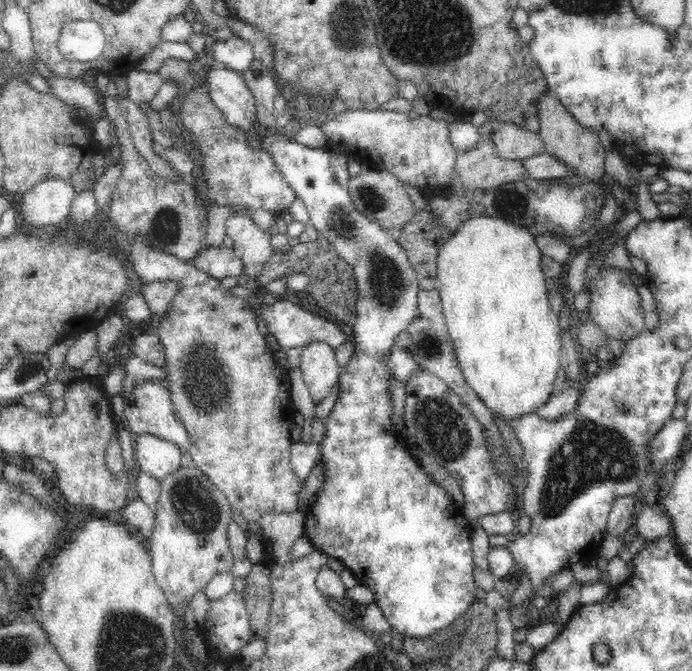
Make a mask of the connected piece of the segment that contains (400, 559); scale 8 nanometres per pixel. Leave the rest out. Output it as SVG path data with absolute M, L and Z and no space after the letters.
M214 64L205 75L212 102L223 112L231 125L244 128L250 136L254 134L259 139L257 144L261 144L261 148L272 155L296 197L304 202L311 224L318 234L333 244L340 258L352 265L357 280L357 303L351 329L355 349L350 360L340 369L338 400L330 415L324 420L326 432L319 443L319 461L324 465L324 479L320 490L304 510L305 536L310 539L312 547L316 550L341 560L344 566L352 571L359 584L369 586L374 593L375 603L382 609L391 628L402 636L420 638L423 642L428 642L432 634L452 626L458 618L462 618L468 612L468 608L476 599L478 586L475 583L472 559L472 528L468 527L463 507L454 501L444 488L434 483L419 466L416 458L413 458L411 452L406 449L408 442L401 435L401 427L392 419L390 384L395 378L384 358L388 356L390 348L395 346L396 336L406 331L408 324L416 316L418 294L421 290L418 287L418 273L398 240L401 229L388 230L378 220L372 220L356 210L347 188L335 181L335 173L331 169L330 149L302 146L294 139L289 140L285 135L275 131L276 127L267 128L267 125L259 124L258 130L252 132L252 124L256 124L257 121L255 98L242 73Z

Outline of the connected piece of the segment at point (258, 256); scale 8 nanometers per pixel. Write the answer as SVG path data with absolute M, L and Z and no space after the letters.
M234 212L226 220L225 227L226 235L233 240L232 247L236 256L242 260L243 271L240 276L244 281L253 282L276 252L270 244L270 233L262 232L249 214L243 212Z

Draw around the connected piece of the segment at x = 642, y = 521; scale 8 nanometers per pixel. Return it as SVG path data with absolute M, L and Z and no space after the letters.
M645 503L639 505L638 510L640 514L636 518L636 530L646 541L654 541L673 533L672 521L665 510Z

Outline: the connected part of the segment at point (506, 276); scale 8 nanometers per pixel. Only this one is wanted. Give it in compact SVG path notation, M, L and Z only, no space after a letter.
M478 215L465 220L440 248L437 256L437 286L442 312L453 340L465 382L476 395L504 420L522 420L551 398L561 356L560 325L552 313L542 273L543 252L526 225L516 225L500 217Z

